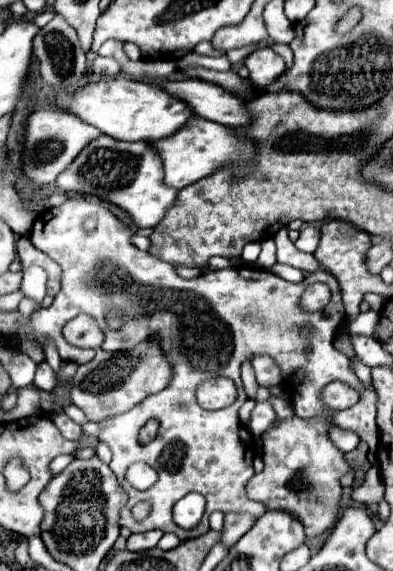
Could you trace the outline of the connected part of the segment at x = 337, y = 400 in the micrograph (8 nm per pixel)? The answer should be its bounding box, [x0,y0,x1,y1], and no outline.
[323,381,359,409]

